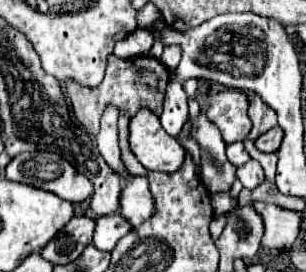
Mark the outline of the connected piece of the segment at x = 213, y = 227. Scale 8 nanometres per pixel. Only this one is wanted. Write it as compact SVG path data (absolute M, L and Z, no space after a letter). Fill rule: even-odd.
M229 213L215 216L213 220L211 221L209 229L212 235L212 239L215 240L221 235L227 222L228 214Z

